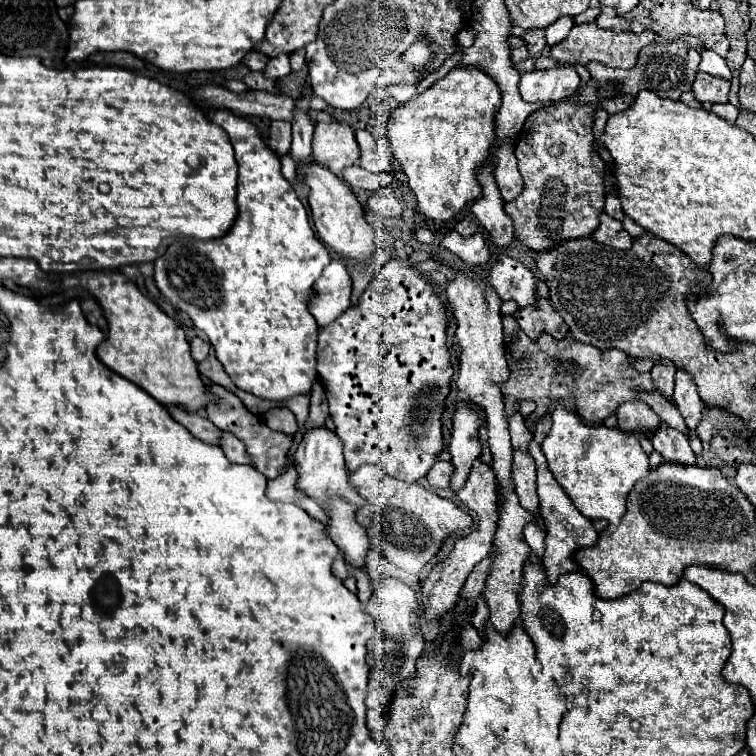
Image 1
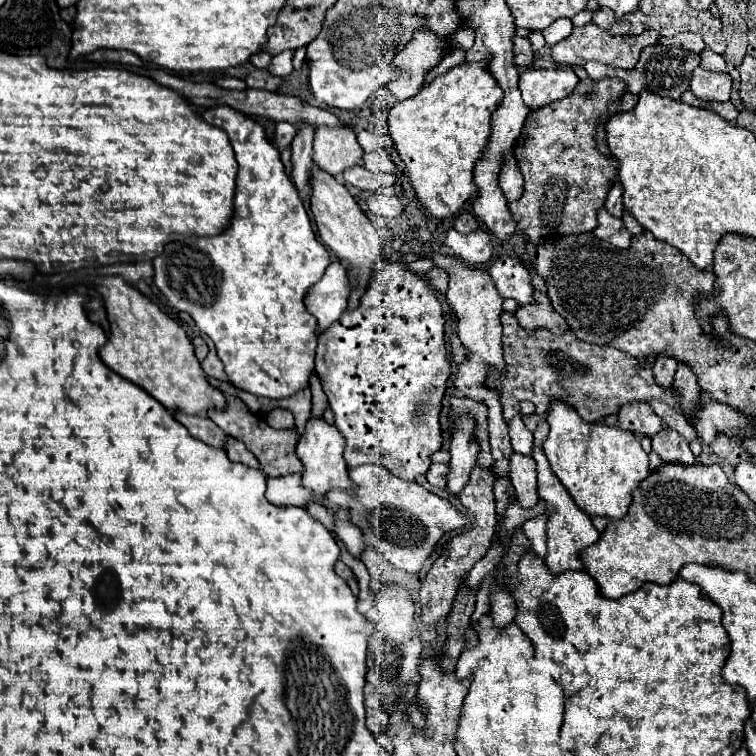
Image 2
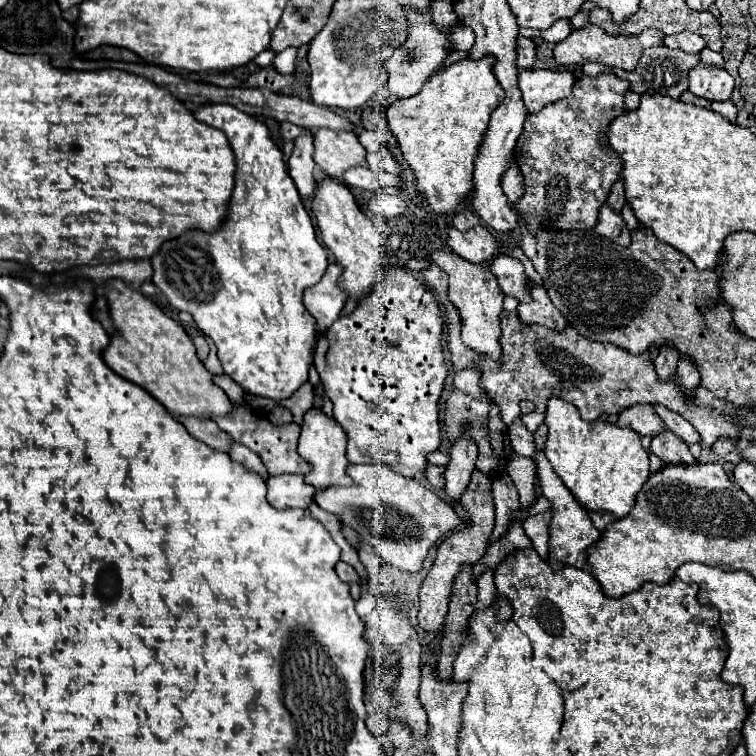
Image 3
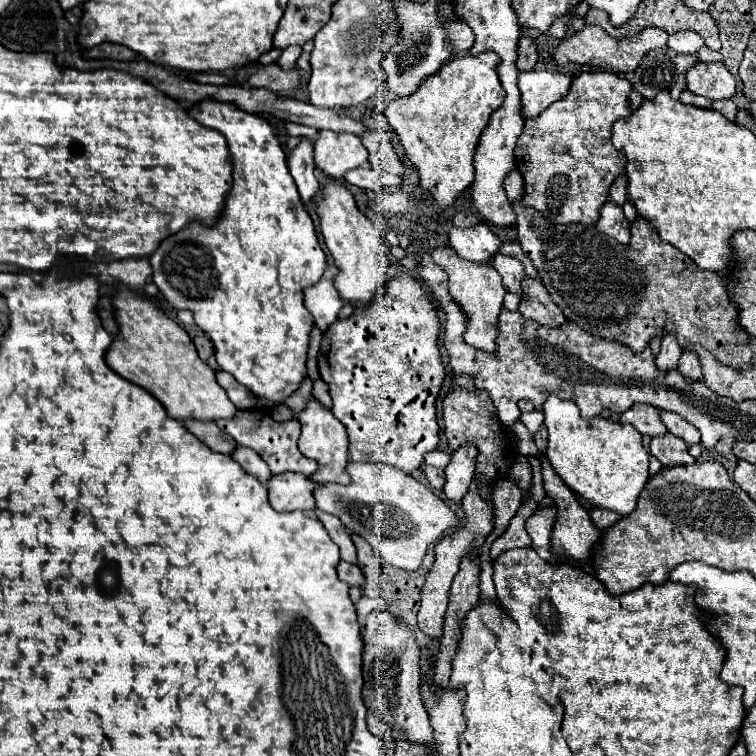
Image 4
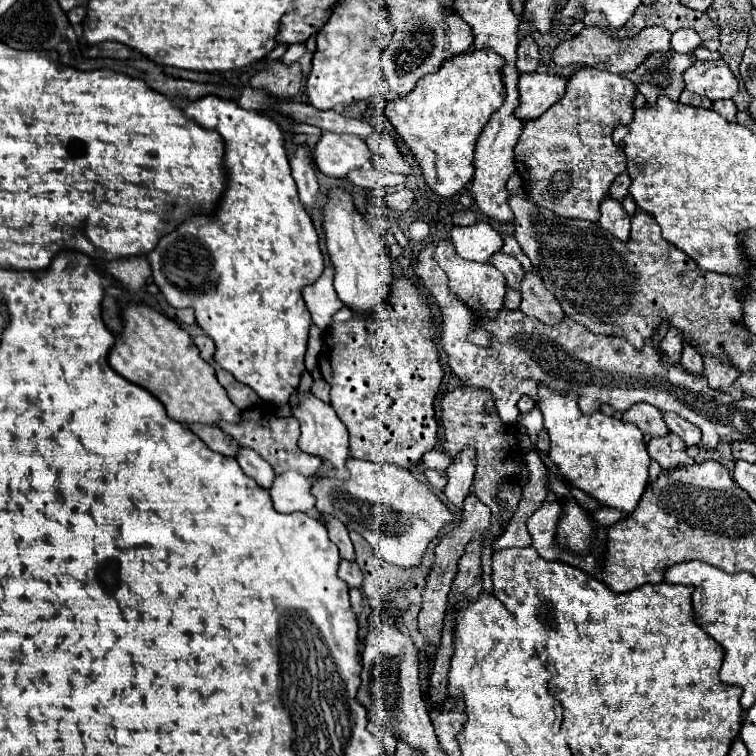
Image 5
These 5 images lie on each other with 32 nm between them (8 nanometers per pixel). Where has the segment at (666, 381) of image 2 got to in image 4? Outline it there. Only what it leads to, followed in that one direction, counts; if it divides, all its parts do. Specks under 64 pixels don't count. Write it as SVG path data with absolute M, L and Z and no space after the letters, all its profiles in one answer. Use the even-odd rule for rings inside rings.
M664 336L662 346L660 346L660 354L656 356L656 364L662 372L674 370L680 358L680 348L676 348L676 340L672 340L672 336Z

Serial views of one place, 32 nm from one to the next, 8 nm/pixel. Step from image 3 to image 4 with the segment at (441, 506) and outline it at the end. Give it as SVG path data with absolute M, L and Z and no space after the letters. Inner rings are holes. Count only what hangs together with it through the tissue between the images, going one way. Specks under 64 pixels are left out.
M348 462L348 474L352 478L348 486L324 484L324 488L316 488L316 506L338 516L348 530L368 540L386 564L402 570L418 570L428 546L448 528L460 524L452 508L446 506L428 486L412 476L404 476L404 472L392 466Z

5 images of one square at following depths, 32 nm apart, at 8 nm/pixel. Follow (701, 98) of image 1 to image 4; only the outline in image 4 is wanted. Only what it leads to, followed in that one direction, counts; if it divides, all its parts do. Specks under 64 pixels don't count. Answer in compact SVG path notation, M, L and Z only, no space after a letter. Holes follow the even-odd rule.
M698 62L692 70L686 72L688 90L698 96L706 96L710 100L726 100L732 98L736 90L734 76L724 68L722 62L706 64Z

